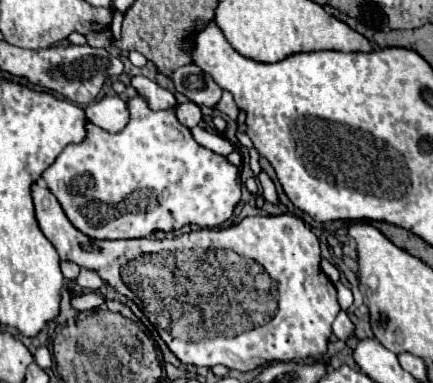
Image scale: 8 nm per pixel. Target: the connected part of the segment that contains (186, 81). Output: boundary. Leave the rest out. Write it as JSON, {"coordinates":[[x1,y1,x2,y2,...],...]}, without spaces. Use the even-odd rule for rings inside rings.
{"coordinates":[[193,64,173,70,167,78,173,82,177,92,181,92,183,96,187,96,191,102,199,106,209,106,209,108,215,106,223,92,209,74,205,74,201,68]]}

